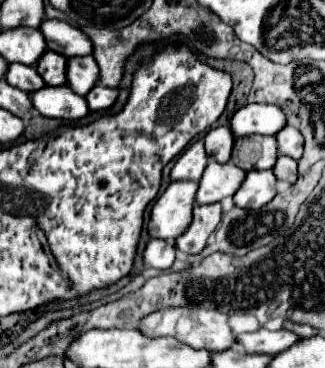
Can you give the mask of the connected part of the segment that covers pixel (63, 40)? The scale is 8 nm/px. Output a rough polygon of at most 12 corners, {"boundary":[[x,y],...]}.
{"boundary":[[44,19],[48,49],[64,57],[92,53],[88,37],[66,21]]}

